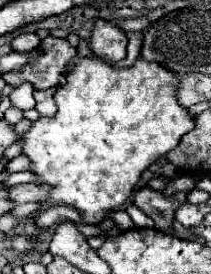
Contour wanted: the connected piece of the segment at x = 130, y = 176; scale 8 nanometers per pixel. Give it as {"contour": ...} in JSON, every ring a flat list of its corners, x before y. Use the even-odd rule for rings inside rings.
{"contour":[[95,56,81,58,67,74,65,86,57,88,55,102,57,114,51,118,35,120,27,132,19,136,23,142,21,154,31,160,29,170,37,174,39,186,49,186,49,196,39,202,39,210,51,206,73,206,79,210,85,224,99,224,111,216,133,192,141,174,157,160,157,156,171,152,183,134,195,124,187,108,179,106,175,98,175,74,159,70,159,66,147,66,143,58,131,68,115,68,109,62]]}

